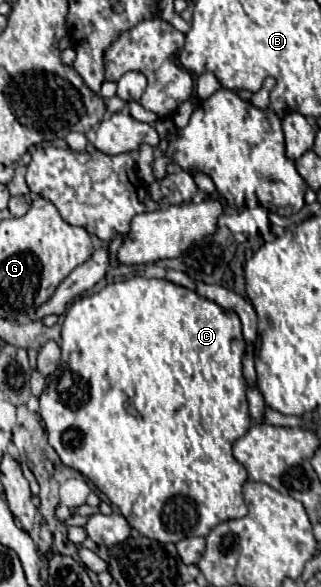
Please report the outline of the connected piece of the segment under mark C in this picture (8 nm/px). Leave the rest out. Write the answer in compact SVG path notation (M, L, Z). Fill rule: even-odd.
M134 276L124 282L108 284L100 292L76 300L66 312L60 348L62 362L58 370L48 378L48 384L40 394L40 416L48 430L48 442L66 466L72 466L74 470L90 478L98 486L98 490L102 490L110 498L110 502L120 508L122 516L128 518L134 530L158 542L180 542L188 536L206 536L216 524L242 518L246 514L242 486L248 480L248 474L246 468L232 456L234 440L244 436L252 426L252 416L248 412L246 400L246 382L242 376L244 338L236 312L224 310L216 302L206 300L194 290L176 286L170 280Z

